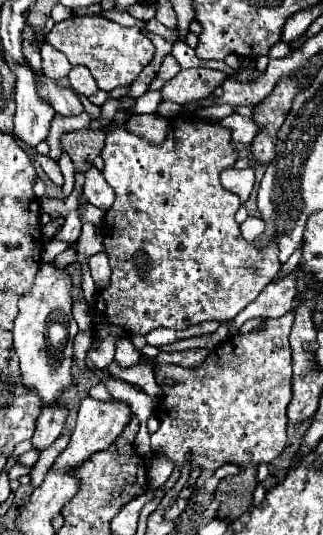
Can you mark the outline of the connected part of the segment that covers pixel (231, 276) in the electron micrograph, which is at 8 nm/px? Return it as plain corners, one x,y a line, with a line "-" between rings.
131,96
121,100
121,106
113,118
113,126
107,130
105,148
101,150
101,158
105,162
103,176
115,190
117,198
107,210
105,222
101,226
103,246
113,274
109,288
97,292
95,296
93,336
97,346
89,350
89,358
99,370
105,370
113,362
115,340
121,336
145,336
159,326
185,330
205,320
233,320
249,302
259,296
259,292
277,276
281,268
277,262
279,250
273,240
263,250
257,250
253,246
255,242
243,240
239,224
235,222
235,212
241,206
239,198
225,190
219,182
219,174
227,168
233,168
239,158
235,146
231,146
231,130
201,116
179,114
169,118
167,140
161,144
151,144
125,128
133,104
135,98

